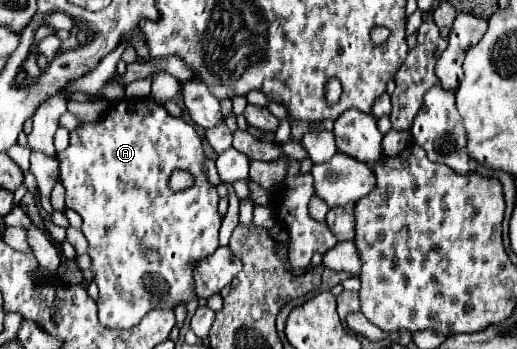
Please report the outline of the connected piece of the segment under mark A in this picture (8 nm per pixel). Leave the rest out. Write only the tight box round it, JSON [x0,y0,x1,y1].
[58,97,222,329]

